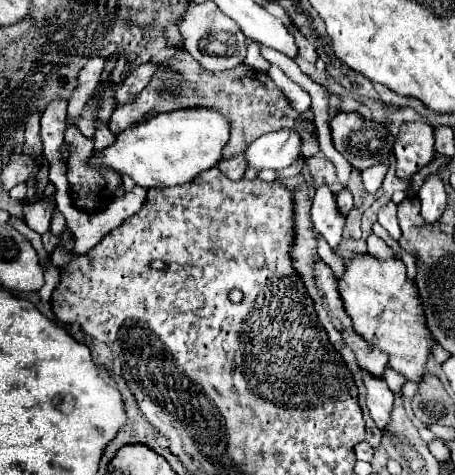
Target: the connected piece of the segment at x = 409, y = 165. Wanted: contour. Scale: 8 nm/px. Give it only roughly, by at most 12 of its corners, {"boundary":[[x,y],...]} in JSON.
{"boundary":[[401,124],[397,176],[409,180],[435,154],[433,128]]}

